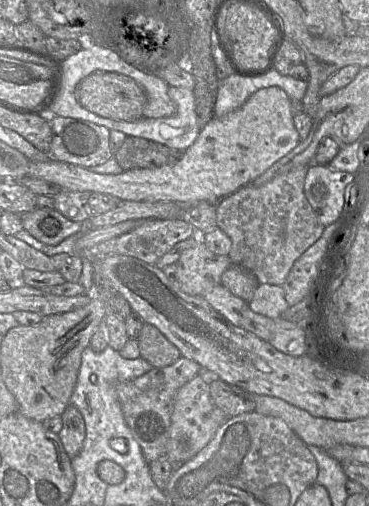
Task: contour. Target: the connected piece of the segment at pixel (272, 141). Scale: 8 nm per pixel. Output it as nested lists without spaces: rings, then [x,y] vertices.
[[[277,86],[266,87],[254,92],[236,110],[222,117],[213,117],[201,128],[193,144],[184,150],[181,157],[174,163],[157,168],[124,170],[120,174],[99,174],[88,168],[57,160],[46,162],[29,160],[29,176],[56,184],[61,190],[108,193],[122,201],[175,202],[177,204],[217,203],[248,185],[298,145],[300,138],[293,123],[293,116],[293,102],[288,94]]]

